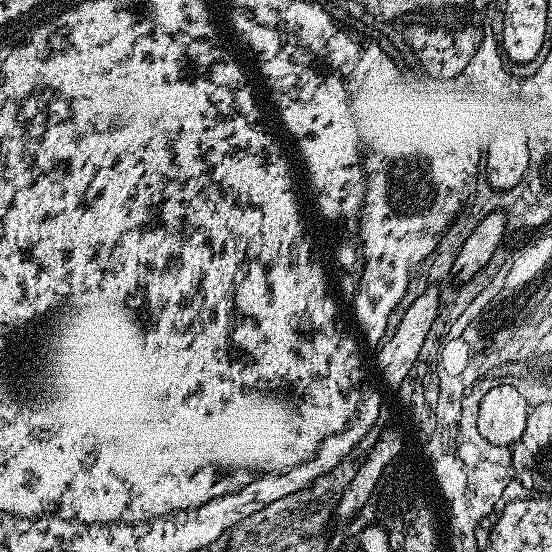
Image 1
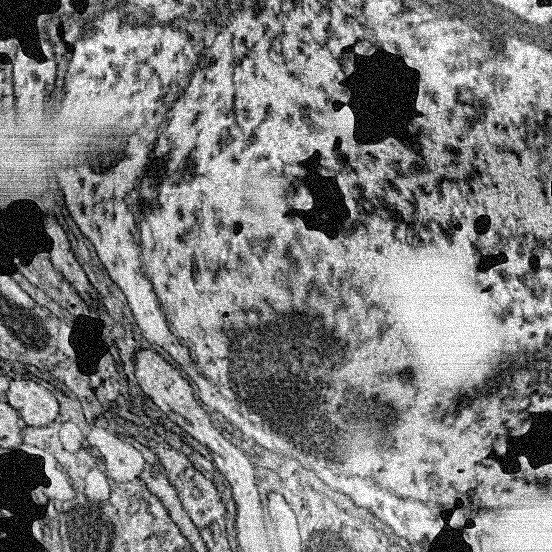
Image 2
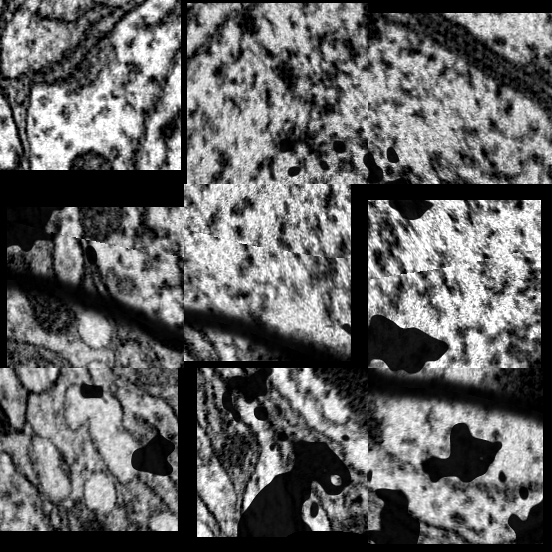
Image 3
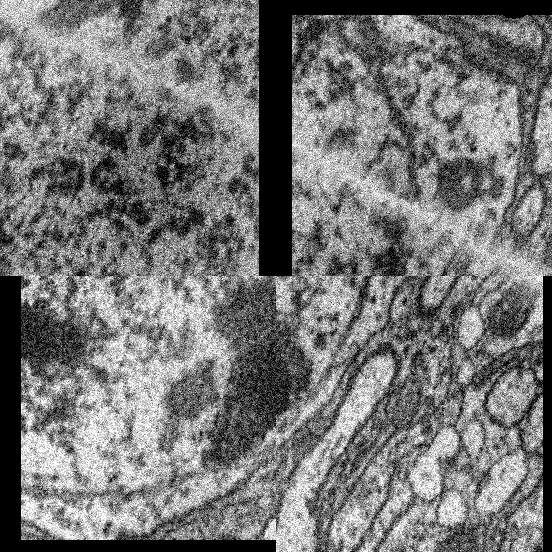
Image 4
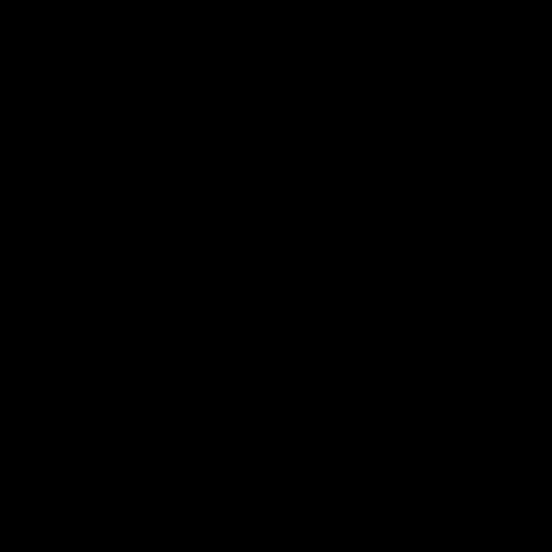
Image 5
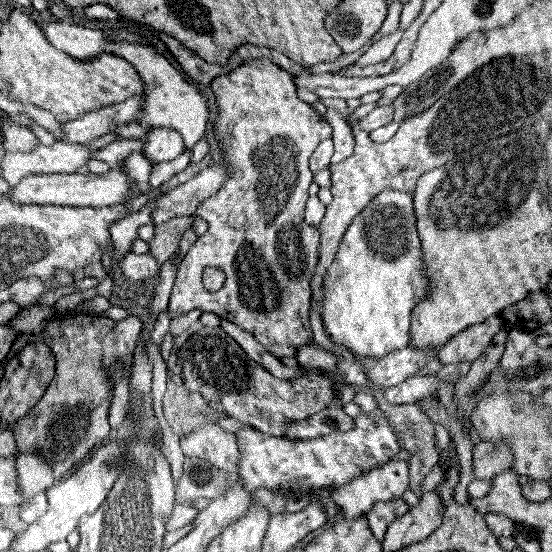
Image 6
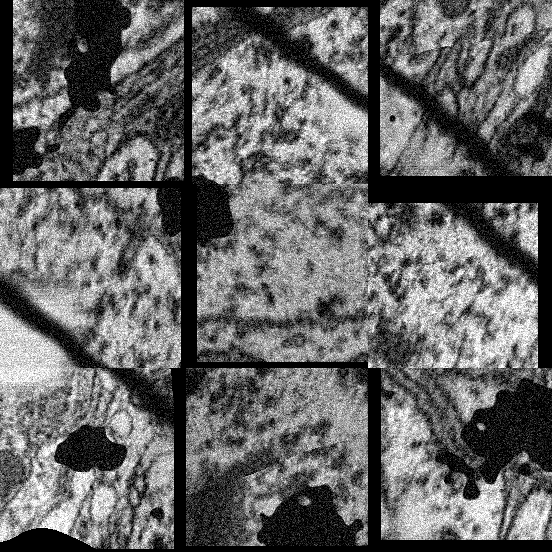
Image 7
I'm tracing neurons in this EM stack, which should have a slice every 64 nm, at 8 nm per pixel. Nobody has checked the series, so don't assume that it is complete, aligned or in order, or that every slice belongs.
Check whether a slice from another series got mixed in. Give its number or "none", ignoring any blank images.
6

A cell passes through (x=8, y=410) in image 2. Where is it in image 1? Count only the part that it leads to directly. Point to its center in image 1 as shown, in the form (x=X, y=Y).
(x=551, y=455)

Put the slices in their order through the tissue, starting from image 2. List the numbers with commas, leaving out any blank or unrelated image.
2, 4, 3, 7, 1

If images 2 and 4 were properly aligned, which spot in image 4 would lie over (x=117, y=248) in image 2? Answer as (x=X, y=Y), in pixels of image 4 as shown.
(x=423, y=259)

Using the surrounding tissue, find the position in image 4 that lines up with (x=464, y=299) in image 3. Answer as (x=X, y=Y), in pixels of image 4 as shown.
(x=75, y=253)

